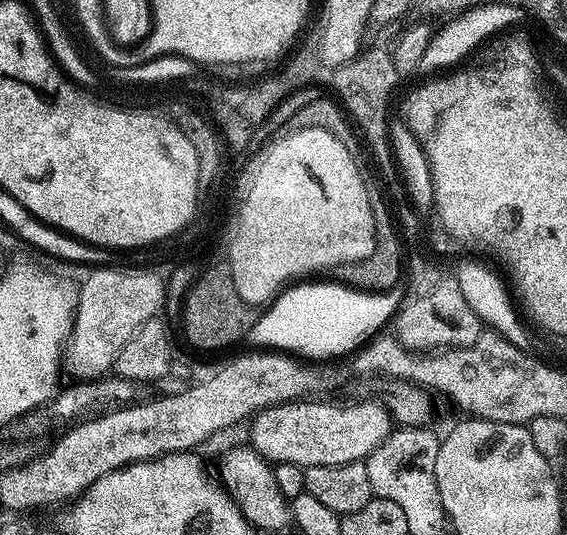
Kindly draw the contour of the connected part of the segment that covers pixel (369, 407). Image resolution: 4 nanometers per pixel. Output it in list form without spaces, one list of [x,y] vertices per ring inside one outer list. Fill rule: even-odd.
[[[300,400],[265,408],[250,419],[250,445],[268,462],[288,462],[301,467],[362,462],[387,438],[393,417],[382,401],[347,402],[338,406],[323,400]]]

